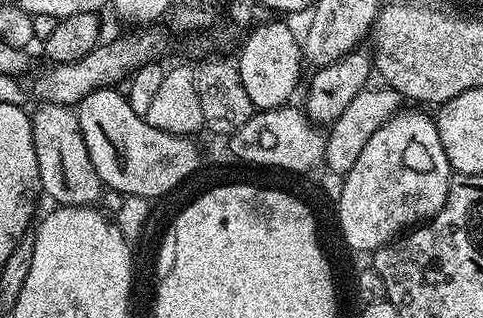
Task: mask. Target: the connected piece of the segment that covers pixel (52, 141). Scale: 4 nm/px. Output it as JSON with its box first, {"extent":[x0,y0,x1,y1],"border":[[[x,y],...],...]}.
{"extent":[30,102,104,206],"border":[[[44,102],[38,107],[30,117],[41,191],[45,195],[47,192],[58,206],[97,205],[97,200],[104,193],[104,185],[96,174],[96,166],[92,166],[92,158],[82,134],[81,117],[63,104]]]}

